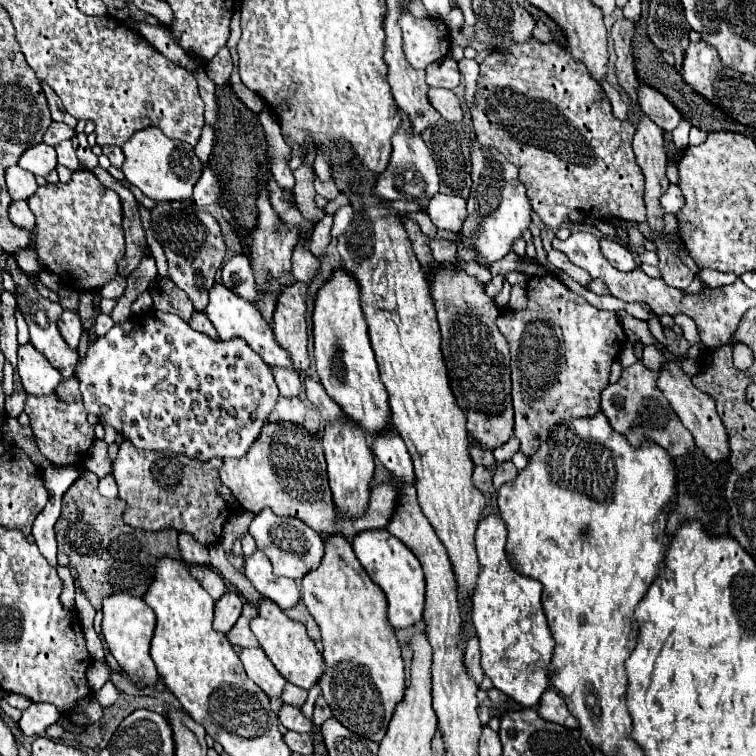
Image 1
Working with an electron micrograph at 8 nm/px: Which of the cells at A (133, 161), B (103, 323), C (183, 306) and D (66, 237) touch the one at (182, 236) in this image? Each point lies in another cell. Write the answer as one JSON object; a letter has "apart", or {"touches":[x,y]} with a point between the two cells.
{"A":{"touches":[171,200]},"B":"apart","C":{"touches":[182,291]},"D":"apart"}

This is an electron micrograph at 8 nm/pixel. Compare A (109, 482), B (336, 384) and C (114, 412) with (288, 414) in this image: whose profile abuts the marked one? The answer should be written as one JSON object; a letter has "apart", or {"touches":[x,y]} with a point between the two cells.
{"A":"apart","B":"apart","C":{"touches":[274,408]}}

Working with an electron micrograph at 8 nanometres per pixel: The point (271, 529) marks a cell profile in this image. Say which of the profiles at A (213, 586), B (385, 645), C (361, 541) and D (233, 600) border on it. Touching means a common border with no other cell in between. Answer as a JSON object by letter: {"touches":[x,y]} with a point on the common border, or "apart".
{"A":"apart","B":{"touches":[318,564]},"C":"apart","D":"apart"}

